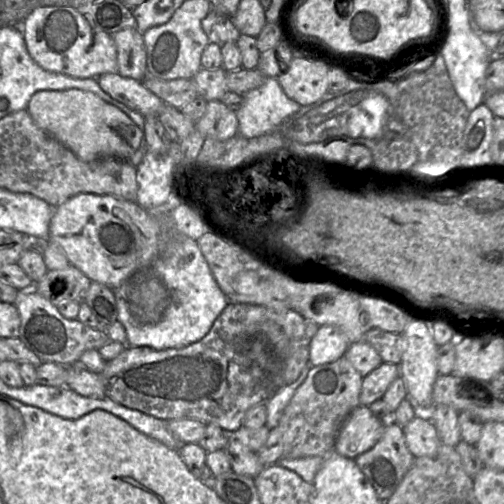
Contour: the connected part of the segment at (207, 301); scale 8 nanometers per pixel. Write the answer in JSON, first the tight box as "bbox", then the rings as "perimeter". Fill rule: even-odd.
{"bbox":[112,201,228,350],"perimeter":[[[173,201],[146,209],[160,224],[163,235],[161,253],[150,266],[134,272],[118,287],[112,289],[117,305],[117,321],[124,327],[126,344],[131,347],[164,350],[183,348],[198,342],[209,332],[217,317],[228,305],[228,298],[217,285],[197,241],[177,230],[172,218],[172,209]]]}

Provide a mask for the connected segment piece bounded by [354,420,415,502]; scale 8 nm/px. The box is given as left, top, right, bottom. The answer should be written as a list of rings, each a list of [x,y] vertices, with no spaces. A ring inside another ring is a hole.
[[[390,420],[381,439],[354,460],[378,498],[386,502],[401,484],[414,459],[407,448],[402,427]]]

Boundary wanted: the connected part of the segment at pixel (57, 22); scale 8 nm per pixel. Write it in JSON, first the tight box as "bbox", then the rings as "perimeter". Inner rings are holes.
{"bbox":[22,4,118,79],"perimeter":[[[69,4],[39,5],[35,7],[24,19],[22,23],[22,33],[30,56],[39,66],[41,66],[45,70],[65,74],[75,78],[96,78],[96,79],[102,74],[118,73],[117,47],[112,35],[103,31],[95,30],[95,28],[90,24],[90,22],[78,10],[76,10]]]}

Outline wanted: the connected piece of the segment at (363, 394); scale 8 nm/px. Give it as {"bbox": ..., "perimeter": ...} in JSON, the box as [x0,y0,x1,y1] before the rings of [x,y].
{"bbox":[359,362,399,406],"perimeter":[[[383,362],[363,377],[359,396],[360,406],[369,406],[376,400],[381,399],[389,385],[399,376],[399,365]]]}

